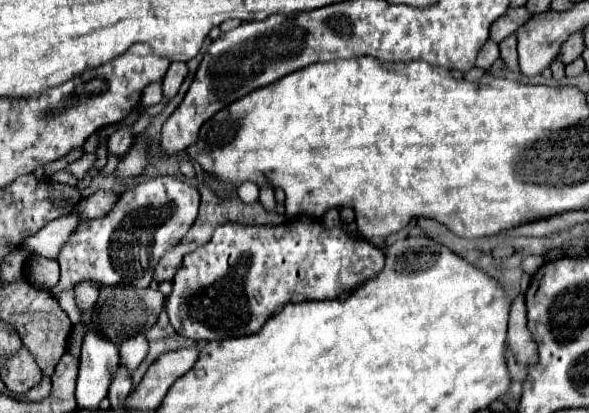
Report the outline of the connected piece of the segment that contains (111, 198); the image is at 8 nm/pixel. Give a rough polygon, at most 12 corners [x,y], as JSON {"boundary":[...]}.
{"boundary":[[97,191],[77,205],[81,219],[107,215],[119,201],[115,191]]}

